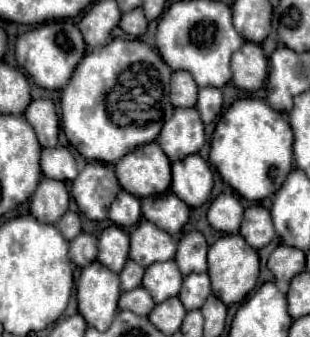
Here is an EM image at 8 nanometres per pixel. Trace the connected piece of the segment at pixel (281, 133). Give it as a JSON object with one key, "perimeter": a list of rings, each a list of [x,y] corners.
{"perimeter":[[[237,99],[215,127],[209,161],[241,197],[261,201],[273,195],[293,169],[293,131],[287,115],[271,109],[261,99]]]}

